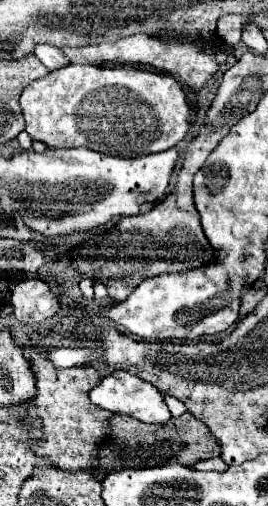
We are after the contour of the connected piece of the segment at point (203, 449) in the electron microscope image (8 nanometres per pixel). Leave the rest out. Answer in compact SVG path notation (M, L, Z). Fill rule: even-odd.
M185 412L179 418L171 418L165 424L145 424L131 416L113 416L113 430L109 436L109 444L105 442L99 450L99 458L95 460L95 466L99 468L99 478L103 478L109 472L133 468L133 466L161 466L169 462L179 462L183 466L193 466L199 460L219 456L219 442L215 442L213 434L209 434L207 426L195 418L193 414Z

